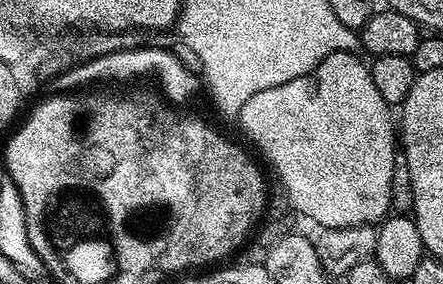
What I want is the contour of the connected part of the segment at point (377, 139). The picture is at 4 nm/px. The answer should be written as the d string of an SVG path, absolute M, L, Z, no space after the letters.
M351 51L331 53L318 65L312 73L303 77L295 77L295 81L287 81L283 85L275 85L275 89L263 89L263 93L255 93L247 105L243 105L239 116L241 131L265 154L267 162L273 166L289 203L301 215L314 219L318 228L327 227L363 227L376 224L390 214L389 198L391 197L391 173L393 172L393 157L395 154L395 115L391 112L391 104L379 97L379 89L375 89L375 81L371 81L368 66L357 60L358 56Z

